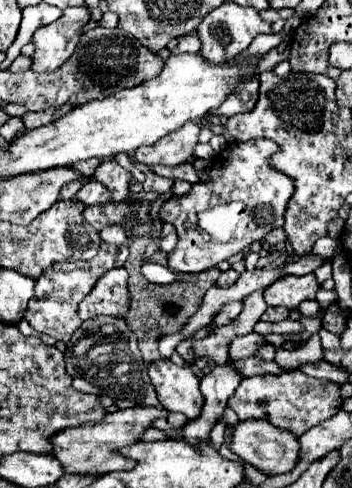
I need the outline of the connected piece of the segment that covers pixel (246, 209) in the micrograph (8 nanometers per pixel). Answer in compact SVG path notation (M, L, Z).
M265 138L233 142L229 144L229 148L215 156L213 168L209 172L209 182L197 182L187 194L171 196L163 204L159 218L163 222L171 222L179 234L179 244L169 254L169 268L173 272L201 272L213 268L219 262L249 248L251 242L263 240L271 230L283 228L283 214L293 194L293 182L291 178L287 178L287 174L279 174L279 170L271 166L271 154L275 152L279 152L279 146Z

